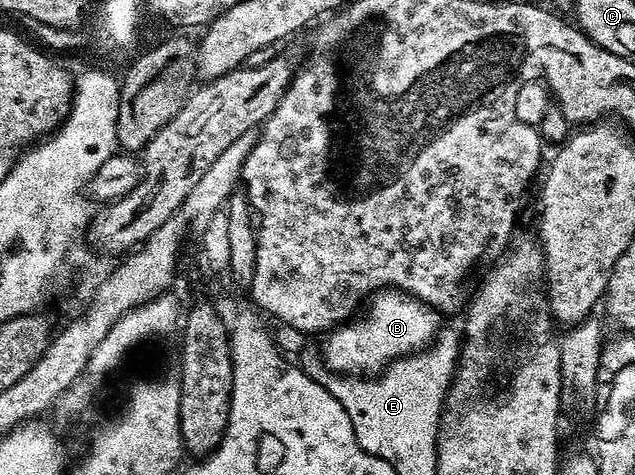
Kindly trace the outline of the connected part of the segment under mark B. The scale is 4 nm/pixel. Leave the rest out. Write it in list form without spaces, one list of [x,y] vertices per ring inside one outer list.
[[[393,289],[377,292],[365,311],[363,319],[358,317],[347,321],[325,336],[326,344],[321,354],[326,354],[338,366],[335,368],[349,369],[354,373],[381,372],[395,359],[405,359],[407,355],[429,347],[440,330],[439,312],[411,295],[403,295]]]

